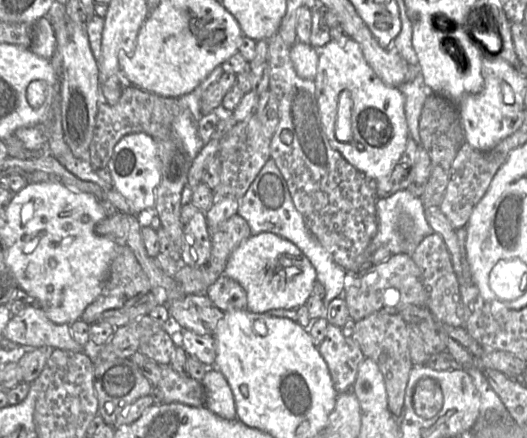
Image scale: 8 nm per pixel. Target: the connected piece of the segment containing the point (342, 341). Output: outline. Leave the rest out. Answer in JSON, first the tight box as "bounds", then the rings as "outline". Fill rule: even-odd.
{"bounds":[318,324,366,390],"outline":[[[329,324],[318,350],[327,363],[335,390],[352,390],[360,363],[366,358],[352,337],[344,336],[341,327]]]}

